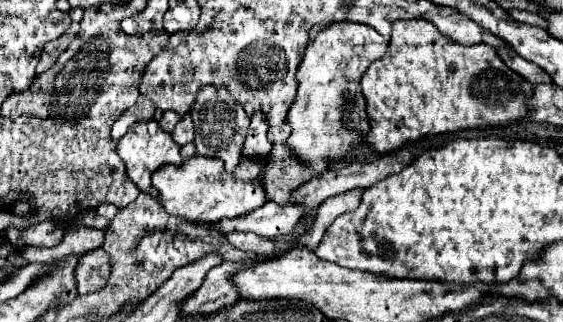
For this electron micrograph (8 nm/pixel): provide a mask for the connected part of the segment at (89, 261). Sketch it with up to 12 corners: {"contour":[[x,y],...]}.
{"contour":[[102,248],[84,254],[76,268],[78,292],[98,292],[110,274]]}

